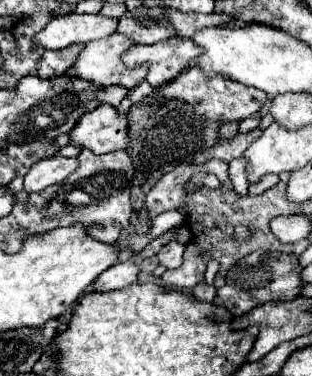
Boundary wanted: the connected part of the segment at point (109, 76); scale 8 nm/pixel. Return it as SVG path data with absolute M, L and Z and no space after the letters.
M111 34L111 38L105 38L105 40L95 40L95 42L89 42L85 44L85 48L81 50L79 58L75 60L75 64L71 66L71 76L73 78L81 78L85 82L93 82L101 88L107 88L107 86L123 86L127 90L135 88L143 78L145 78L145 66L141 68L135 68L135 70L129 70L123 66L121 62L121 52L125 52L129 46L133 46L133 42L121 34Z

